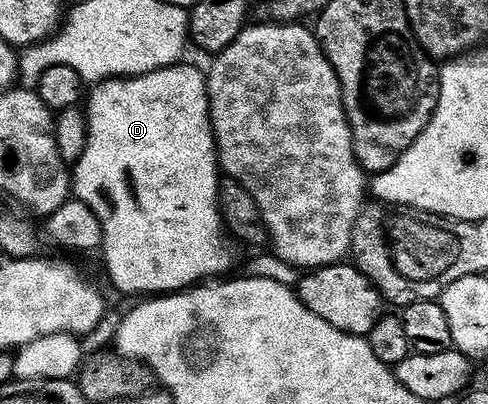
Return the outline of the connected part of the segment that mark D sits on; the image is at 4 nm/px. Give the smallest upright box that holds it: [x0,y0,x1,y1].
[70,66,232,296]

